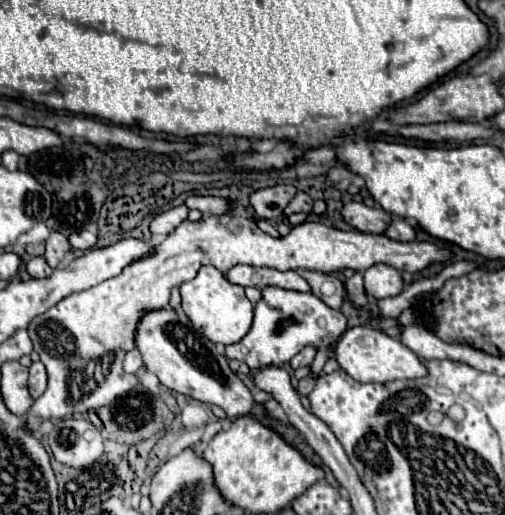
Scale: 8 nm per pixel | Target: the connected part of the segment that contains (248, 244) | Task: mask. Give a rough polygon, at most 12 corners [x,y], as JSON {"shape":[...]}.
{"shape":[[246,215],[182,221],[30,321],[48,387],[26,429],[128,393],[138,319],[202,265],[418,273],[430,241]]}

